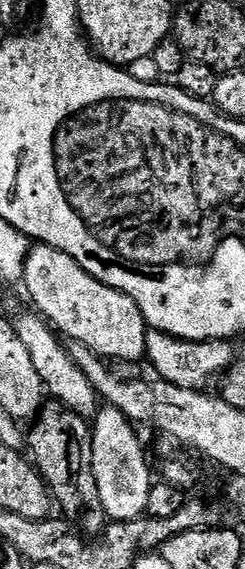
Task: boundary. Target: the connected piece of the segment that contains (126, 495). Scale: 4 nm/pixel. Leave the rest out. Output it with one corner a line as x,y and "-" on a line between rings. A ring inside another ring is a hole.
105,404
95,416
93,432
93,471
95,484
99,484
99,500
106,519
114,522
133,522
147,511
147,496
151,492
155,475
149,471
145,450
137,439
134,423
122,410

